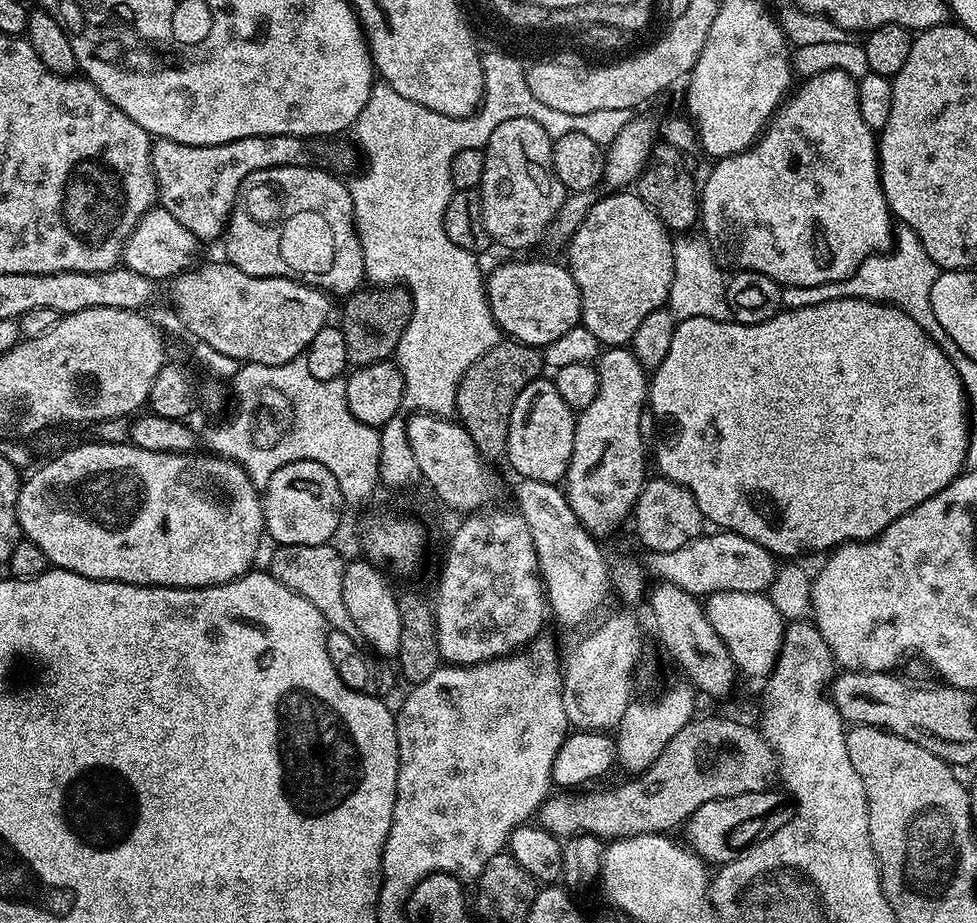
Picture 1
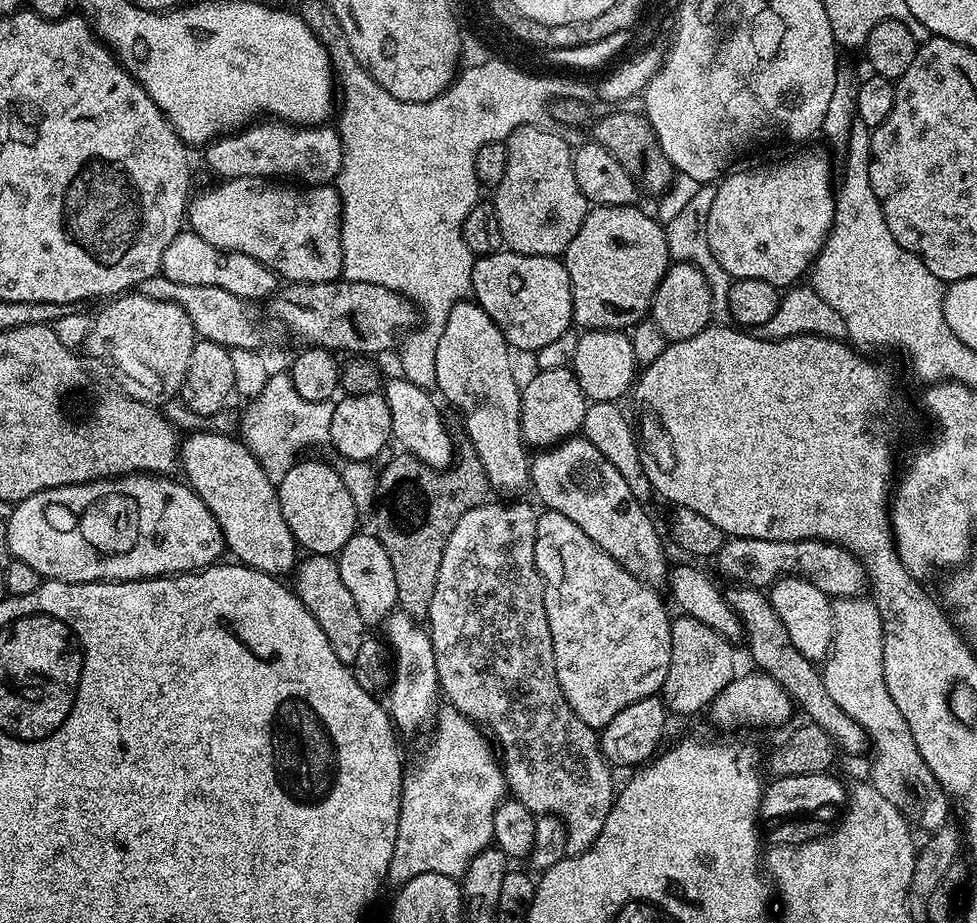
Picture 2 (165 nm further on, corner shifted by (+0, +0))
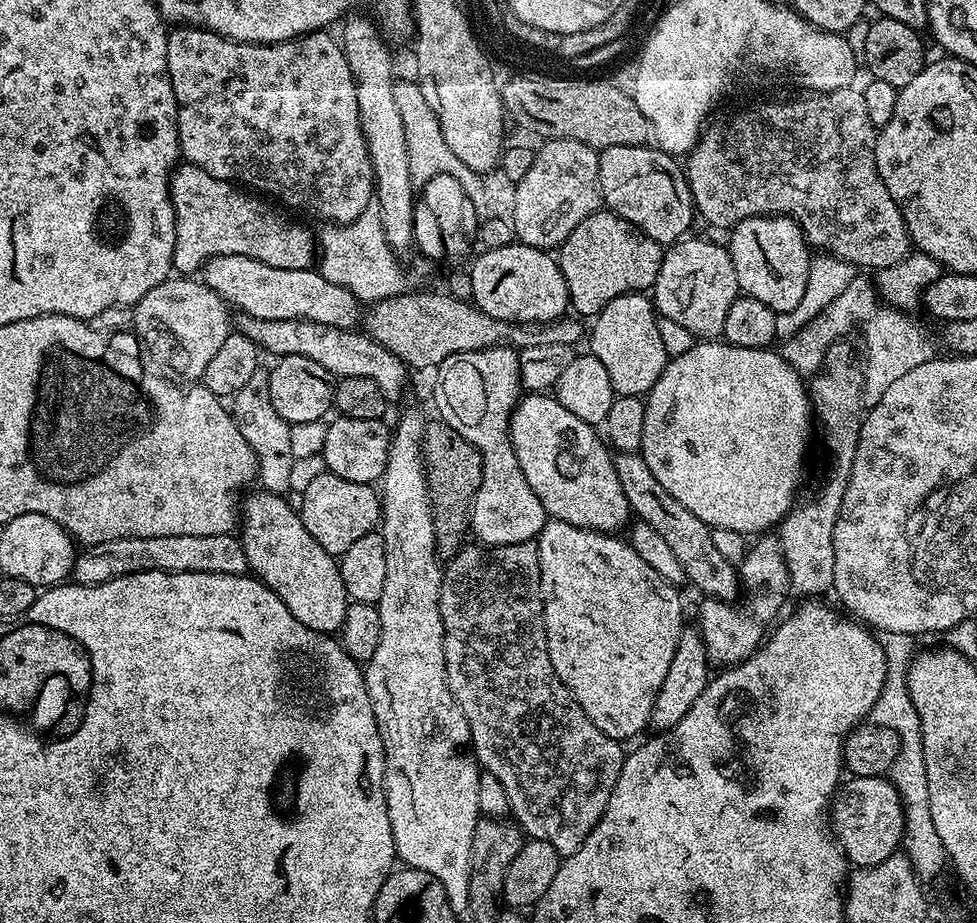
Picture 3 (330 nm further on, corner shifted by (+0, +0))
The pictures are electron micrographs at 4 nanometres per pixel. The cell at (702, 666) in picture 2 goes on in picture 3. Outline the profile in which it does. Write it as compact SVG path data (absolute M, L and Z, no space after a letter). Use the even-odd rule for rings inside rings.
M764 534L757 540L760 541L757 544L755 541L749 547L738 565L744 604L715 598L701 599L700 613L694 624L708 651L709 665L740 664L756 653L756 649L764 643L770 625L781 615L780 607L783 606L784 599L790 596L788 571L779 539L775 535Z

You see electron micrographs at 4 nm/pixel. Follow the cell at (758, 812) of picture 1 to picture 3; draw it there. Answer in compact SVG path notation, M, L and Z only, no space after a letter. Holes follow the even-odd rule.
M849 775L832 798L830 831L844 849L845 860L856 868L878 866L878 862L897 855L904 842L904 807L891 779L887 775Z

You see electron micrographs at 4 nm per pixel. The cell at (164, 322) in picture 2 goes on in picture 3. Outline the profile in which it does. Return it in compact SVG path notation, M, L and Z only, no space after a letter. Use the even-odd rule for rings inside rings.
M169 278L134 305L132 326L143 351L160 363L161 373L177 382L200 382L206 366L226 342L230 331L228 312L224 299L199 279Z

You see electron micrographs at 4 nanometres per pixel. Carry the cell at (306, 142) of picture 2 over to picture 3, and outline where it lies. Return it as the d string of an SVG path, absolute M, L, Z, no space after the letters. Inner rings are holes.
M176 26L168 34L168 69L170 82L174 86L174 98L178 106L178 138L180 139L180 155L185 161L210 174L219 180L239 182L257 193L269 192L277 196L284 204L313 216L316 220L324 220L328 224L349 224L354 222L374 200L374 181L372 163L368 153L368 143L362 134L360 111L358 110L358 94L356 79L346 62L346 54L341 41L331 36L331 31L321 30L307 32L305 36L296 36L281 44L243 44L237 40L228 40L208 28L199 26Z

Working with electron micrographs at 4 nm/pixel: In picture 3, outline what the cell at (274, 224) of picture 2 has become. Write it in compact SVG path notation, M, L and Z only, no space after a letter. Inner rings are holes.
M187 162L177 163L170 187L176 219L172 266L177 273L199 273L210 258L226 254L242 254L266 262L266 266L278 266L278 270L313 267L318 256L313 233L311 236L302 225L263 204L259 195L235 183L214 178L206 174L206 170Z

